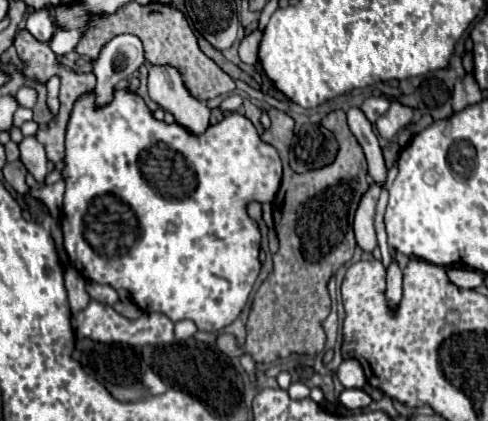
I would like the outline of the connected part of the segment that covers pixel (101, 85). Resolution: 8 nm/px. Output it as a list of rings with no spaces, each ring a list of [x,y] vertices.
[[[117,35],[103,47],[101,59],[93,63],[97,77],[95,107],[101,109],[113,101],[115,87],[145,63],[143,45],[135,35]]]

